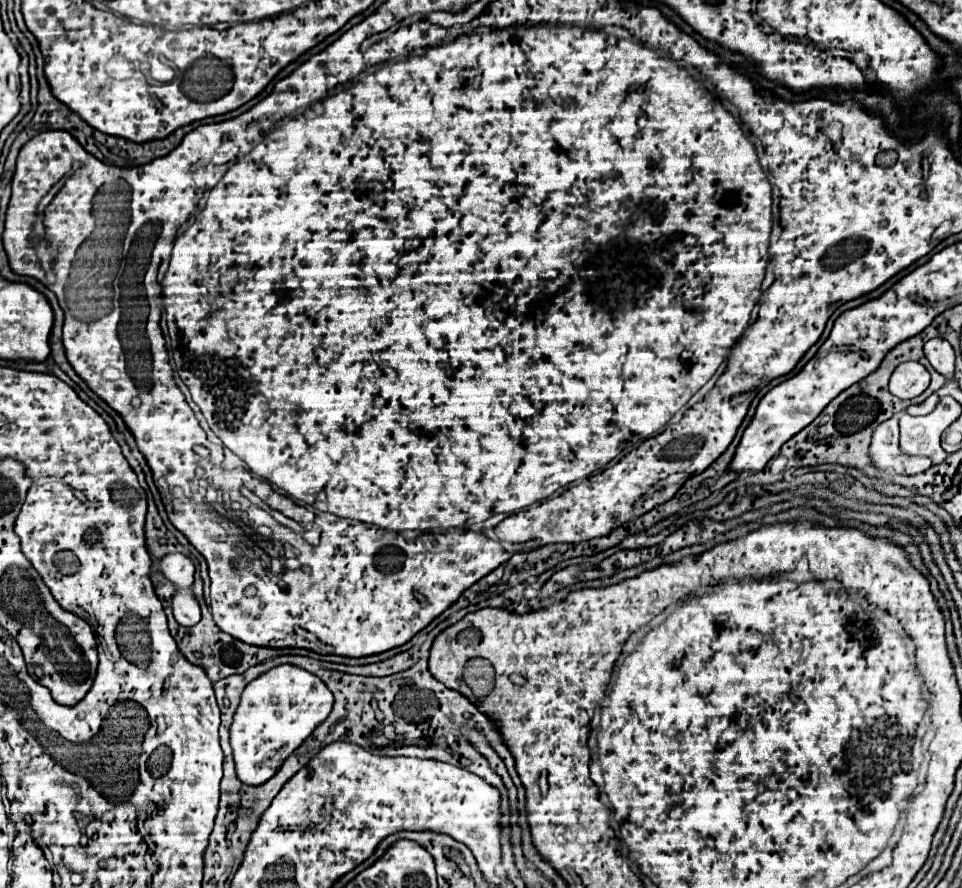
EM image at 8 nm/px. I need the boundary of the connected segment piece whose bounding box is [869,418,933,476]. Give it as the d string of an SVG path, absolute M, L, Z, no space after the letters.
M889 418L877 426L871 442L871 458L879 470L893 474L919 474L931 468L931 460L925 456L907 456L899 448L899 426L897 418Z

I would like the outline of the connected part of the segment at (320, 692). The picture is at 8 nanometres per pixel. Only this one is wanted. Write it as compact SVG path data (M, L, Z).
M293 664L275 666L249 682L229 728L237 778L247 786L261 786L273 778L279 766L329 716L333 702L335 698L321 678Z

